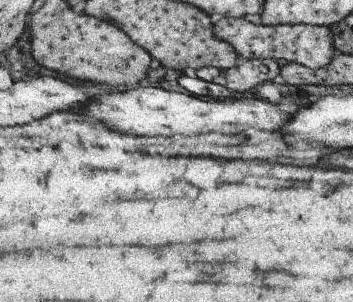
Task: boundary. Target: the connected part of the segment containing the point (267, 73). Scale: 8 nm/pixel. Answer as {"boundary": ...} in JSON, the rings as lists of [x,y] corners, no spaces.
{"boundary":[[[273,58],[242,59],[236,68],[226,70],[213,66],[196,70],[201,79],[224,85],[233,93],[255,92],[265,81],[273,81],[281,73],[282,67]]]}

